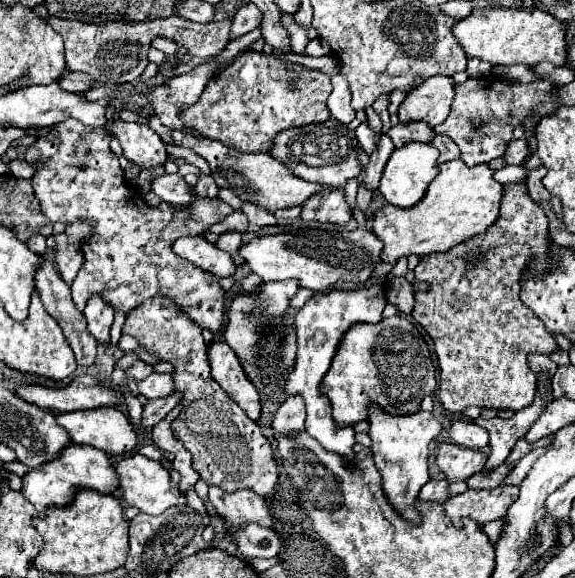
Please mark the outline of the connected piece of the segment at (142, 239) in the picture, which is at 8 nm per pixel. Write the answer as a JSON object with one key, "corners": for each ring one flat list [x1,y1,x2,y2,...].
{"corners":[[70,118,54,126,54,130,38,138,26,152,26,162,32,164,36,170,32,176,32,186,36,192,36,198,42,206,42,212,52,222,74,222,78,218,90,218,94,220,94,232,88,242,82,246,84,264,72,284,72,300,78,310,86,306,86,300,94,292,102,292,114,308,120,308,122,312,130,312,134,306,142,304,142,300,150,296,168,296,172,298,188,316,194,320,200,328,210,328,212,332,220,330,224,324,224,290,218,284,218,280,198,270,194,264,188,264,180,256,172,252,172,242,180,236,196,236,202,234,208,226,214,226,222,222,226,216,234,212,230,204,226,204,222,198,198,198,188,208,176,208,166,202,160,206,148,206,142,202,142,196,132,194,132,188,124,182,124,170,118,164,118,156,110,150,110,134,104,128,88,128,86,124]]}

